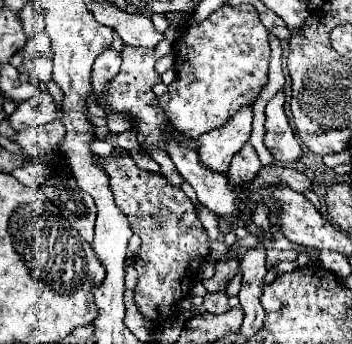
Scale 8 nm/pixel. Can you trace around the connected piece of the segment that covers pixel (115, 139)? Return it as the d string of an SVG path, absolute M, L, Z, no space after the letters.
M134 128L128 130L128 132L122 132L122 134L118 134L118 136L108 136L106 142L110 142L114 148L116 148L116 146L122 146L122 148L128 150L128 152L140 148L138 142L136 142L136 132L134 132Z

